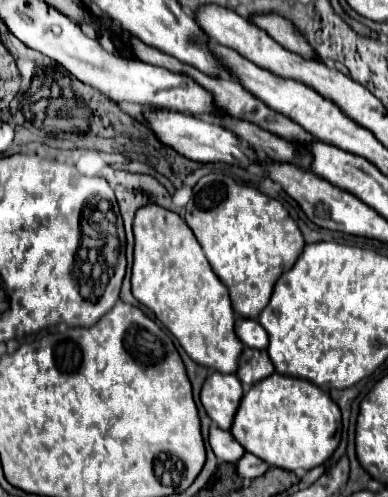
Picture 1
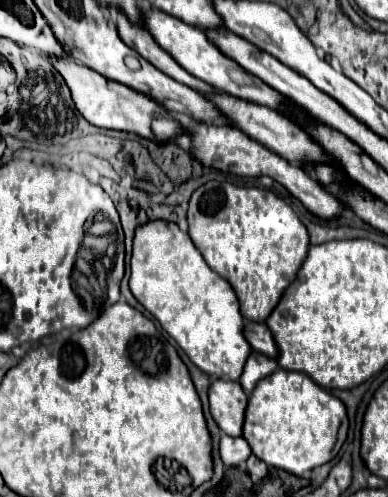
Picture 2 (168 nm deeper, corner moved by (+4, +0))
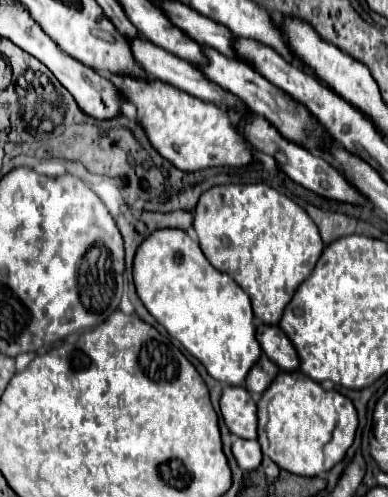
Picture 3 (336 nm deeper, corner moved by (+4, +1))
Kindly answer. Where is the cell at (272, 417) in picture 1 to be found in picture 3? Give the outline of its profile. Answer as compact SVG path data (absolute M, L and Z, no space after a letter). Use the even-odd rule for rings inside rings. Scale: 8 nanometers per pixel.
M302 371L280 373L280 379L268 387L258 403L258 443L262 453L276 461L280 469L302 477L328 473L340 463L344 455L336 451L348 449L354 441L356 427L358 413L352 401L338 391L324 391L320 383Z

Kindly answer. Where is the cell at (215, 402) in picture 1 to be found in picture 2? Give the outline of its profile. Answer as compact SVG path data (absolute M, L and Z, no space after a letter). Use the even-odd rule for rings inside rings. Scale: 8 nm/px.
M214 380L208 390L210 414L228 436L242 436L242 422L248 396L238 382Z

